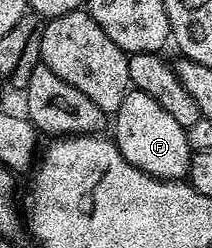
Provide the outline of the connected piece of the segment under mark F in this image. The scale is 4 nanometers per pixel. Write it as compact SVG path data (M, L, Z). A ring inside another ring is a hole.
M131 90L113 116L112 127L113 123L112 138L118 145L118 151L136 169L148 173L153 179L181 180L185 176L192 154L186 128L180 126L164 109L160 109L152 97L143 91Z

